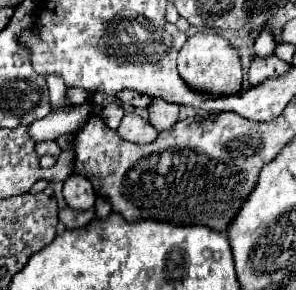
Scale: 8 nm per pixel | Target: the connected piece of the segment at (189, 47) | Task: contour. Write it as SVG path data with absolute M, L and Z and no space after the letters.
M194 33L178 55L178 73L188 87L204 95L236 95L242 91L242 69L238 51L218 33Z

